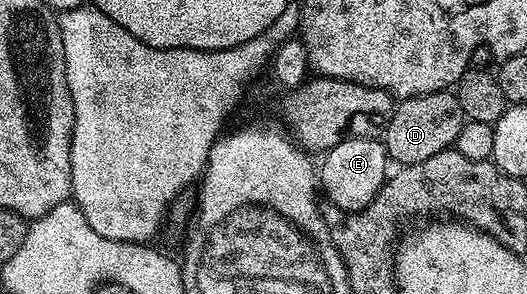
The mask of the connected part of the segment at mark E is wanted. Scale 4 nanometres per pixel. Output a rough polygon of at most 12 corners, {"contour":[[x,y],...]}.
{"contour":[[352,137],[321,156],[316,179],[342,211],[369,205],[388,178],[381,138]]}

